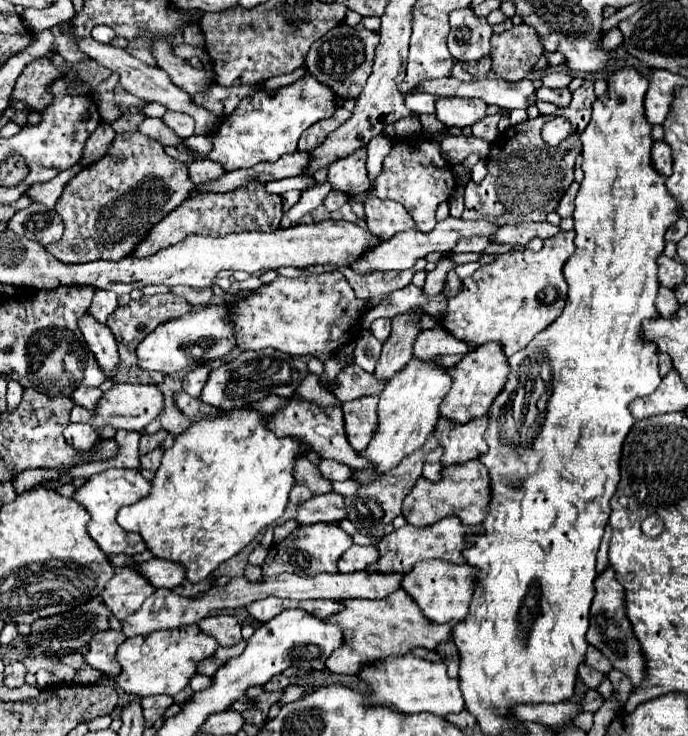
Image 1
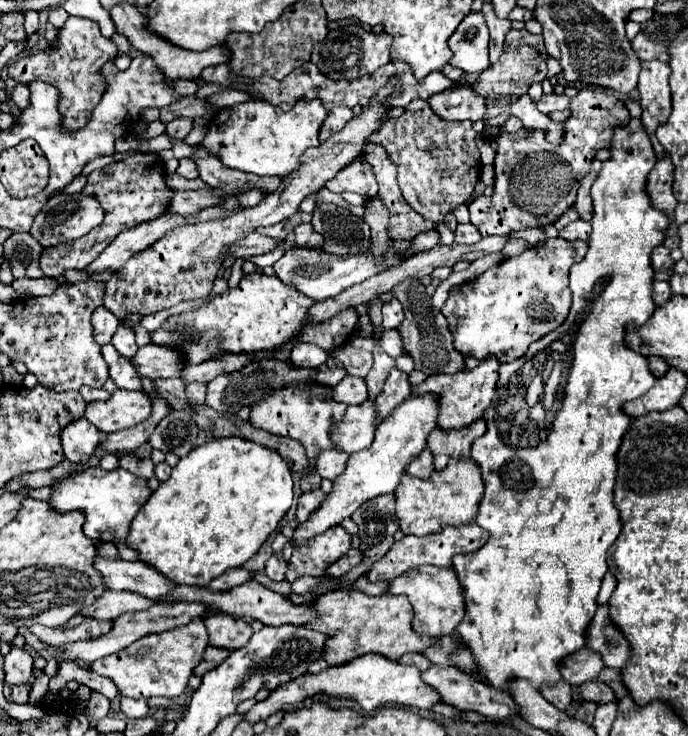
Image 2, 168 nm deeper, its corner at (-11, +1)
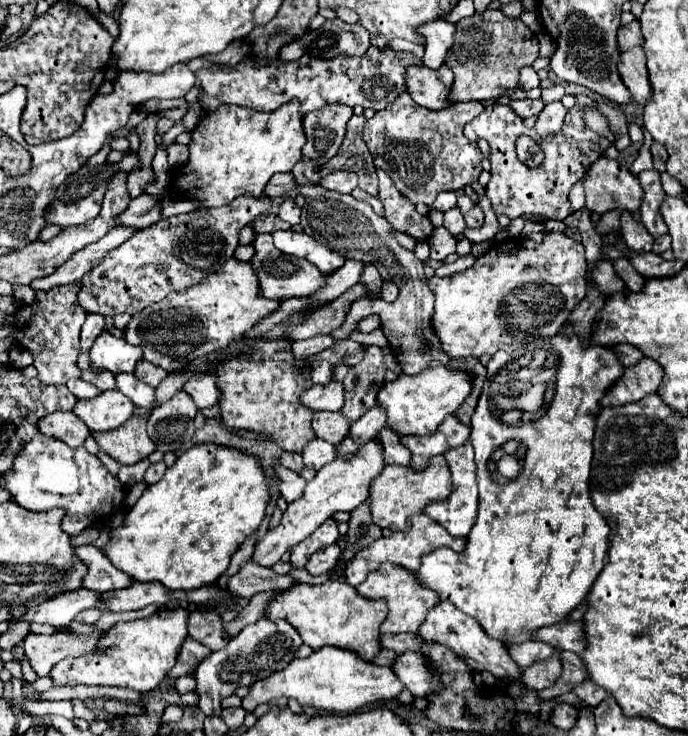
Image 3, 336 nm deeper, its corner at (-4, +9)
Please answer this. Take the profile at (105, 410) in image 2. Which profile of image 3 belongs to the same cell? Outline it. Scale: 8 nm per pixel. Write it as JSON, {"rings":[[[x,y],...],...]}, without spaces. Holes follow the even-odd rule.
{"rings":[[[107,390],[101,392],[93,400],[77,400],[73,414],[77,414],[91,432],[109,432],[113,428],[119,428],[133,416],[135,408],[121,396],[117,390]]]}

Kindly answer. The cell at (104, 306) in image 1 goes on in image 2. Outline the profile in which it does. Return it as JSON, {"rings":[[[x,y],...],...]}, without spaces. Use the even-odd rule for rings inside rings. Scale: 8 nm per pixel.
{"rings":[[[100,306],[96,308],[96,312],[92,314],[92,326],[94,326],[94,336],[96,336],[96,342],[102,346],[102,344],[108,344],[114,336],[114,332],[118,330],[120,326],[120,320],[116,318],[116,314],[108,312],[108,308]]]}

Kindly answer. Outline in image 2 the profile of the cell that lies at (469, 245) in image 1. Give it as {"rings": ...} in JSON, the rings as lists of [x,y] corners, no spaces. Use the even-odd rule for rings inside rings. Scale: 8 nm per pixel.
{"rings":[[[470,222],[468,224],[458,224],[454,234],[456,234],[456,242],[458,244],[476,244],[482,238],[478,228],[474,224],[470,224]]]}

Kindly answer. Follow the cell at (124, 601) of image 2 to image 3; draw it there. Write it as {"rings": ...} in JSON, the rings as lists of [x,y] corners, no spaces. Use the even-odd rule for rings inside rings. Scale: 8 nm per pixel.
{"rings":[[[73,590],[73,592],[61,592],[49,600],[43,600],[41,604],[35,604],[27,610],[27,614],[19,620],[23,622],[39,622],[39,624],[49,624],[49,626],[67,626],[77,612],[85,608],[99,608],[97,604],[97,592],[89,590]]]}

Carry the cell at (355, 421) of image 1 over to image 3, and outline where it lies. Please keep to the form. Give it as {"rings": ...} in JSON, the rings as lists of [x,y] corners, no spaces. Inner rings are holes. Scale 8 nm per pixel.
{"rings":[[[315,412],[311,424],[315,436],[331,444],[339,444],[347,436],[349,426],[349,420],[345,420],[341,412]]]}

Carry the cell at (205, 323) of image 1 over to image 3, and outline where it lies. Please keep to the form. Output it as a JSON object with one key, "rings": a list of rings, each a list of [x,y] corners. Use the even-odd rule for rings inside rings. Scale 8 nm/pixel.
{"rings":[[[103,332],[89,350],[91,370],[93,372],[109,370],[115,376],[123,372],[133,372],[139,358],[141,350],[137,346],[131,346],[123,338],[115,338],[107,332]]]}

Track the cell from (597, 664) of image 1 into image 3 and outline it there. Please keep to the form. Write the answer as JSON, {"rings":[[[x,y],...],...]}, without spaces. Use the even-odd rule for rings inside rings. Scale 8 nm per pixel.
{"rings":[[[533,640],[507,646],[507,650],[509,650],[509,656],[511,656],[521,668],[525,668],[525,666],[537,662],[537,660],[545,660],[545,658],[549,658],[549,656],[555,654],[555,650],[553,650],[551,644],[533,642]]]}

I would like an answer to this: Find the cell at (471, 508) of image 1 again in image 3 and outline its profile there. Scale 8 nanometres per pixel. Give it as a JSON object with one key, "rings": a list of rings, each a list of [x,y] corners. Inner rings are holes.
{"rings":[[[439,454],[429,458],[427,468],[421,472],[413,472],[407,466],[385,466],[369,486],[369,510],[371,510],[373,524],[377,524],[379,528],[391,528],[393,532],[397,532],[397,530],[409,528],[409,518],[415,514],[421,514],[425,504],[429,504],[429,500],[445,500],[445,496],[449,496],[449,468],[445,468],[445,458]]]}

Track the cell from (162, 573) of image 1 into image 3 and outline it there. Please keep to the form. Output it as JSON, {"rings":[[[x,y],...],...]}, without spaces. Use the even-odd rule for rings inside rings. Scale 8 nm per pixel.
{"rings":[[[93,544],[77,546],[73,548],[73,552],[87,566],[87,574],[81,580],[81,588],[93,592],[109,592],[117,588],[127,588],[133,582],[129,580],[129,576],[125,576],[125,572],[117,570],[111,560],[107,560],[107,556],[103,556],[103,552]]]}

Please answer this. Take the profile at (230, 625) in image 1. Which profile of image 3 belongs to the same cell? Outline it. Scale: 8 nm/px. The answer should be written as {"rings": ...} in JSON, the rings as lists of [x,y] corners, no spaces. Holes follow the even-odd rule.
{"rings":[[[193,610],[189,614],[187,634],[211,650],[221,650],[225,648],[225,642],[227,642],[221,616],[215,610],[207,610],[207,612]]]}

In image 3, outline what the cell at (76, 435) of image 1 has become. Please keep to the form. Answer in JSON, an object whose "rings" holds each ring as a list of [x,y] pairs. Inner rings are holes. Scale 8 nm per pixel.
{"rings":[[[73,412],[47,414],[37,422],[37,428],[47,436],[65,440],[65,444],[69,444],[71,448],[83,446],[85,438],[89,436],[89,428],[85,428],[85,424],[81,424],[81,420],[73,416]]]}

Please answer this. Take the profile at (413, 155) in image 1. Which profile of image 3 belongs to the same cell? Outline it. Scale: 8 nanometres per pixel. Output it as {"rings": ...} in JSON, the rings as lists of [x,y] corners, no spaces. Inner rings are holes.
{"rings":[[[401,92],[395,102],[389,102],[385,110],[375,112],[375,116],[365,122],[363,140],[373,156],[375,168],[383,170],[405,198],[409,198],[413,204],[419,204],[419,202],[431,204],[435,200],[435,196],[443,190],[463,190],[465,186],[477,182],[477,178],[483,170],[481,168],[483,154],[481,154],[477,142],[471,142],[465,138],[463,126],[469,120],[473,120],[475,116],[479,116],[481,110],[483,110],[483,104],[453,104],[453,106],[433,112],[433,110],[423,108],[417,102],[413,102],[413,98],[407,92]]]}

